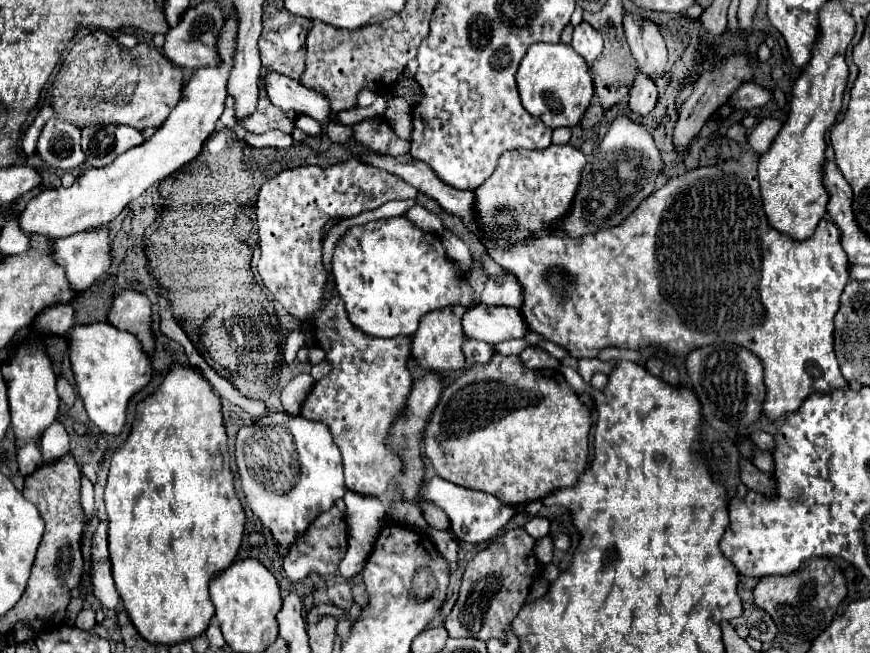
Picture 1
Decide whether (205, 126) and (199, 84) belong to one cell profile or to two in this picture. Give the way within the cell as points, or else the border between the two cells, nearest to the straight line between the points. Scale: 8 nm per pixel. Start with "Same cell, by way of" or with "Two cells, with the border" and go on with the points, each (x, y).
Same cell, by way of (207, 125)

